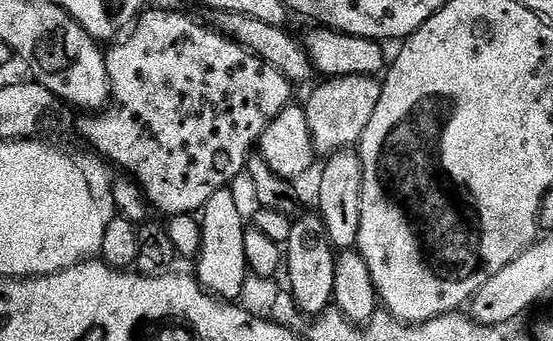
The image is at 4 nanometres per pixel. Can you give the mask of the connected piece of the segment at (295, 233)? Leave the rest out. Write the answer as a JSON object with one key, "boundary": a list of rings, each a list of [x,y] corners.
{"boundary":[[[299,216],[293,222],[292,235],[288,235],[288,243],[284,247],[284,277],[290,280],[288,291],[294,296],[299,311],[307,315],[317,315],[331,308],[334,300],[336,250],[321,216],[306,216]]]}

